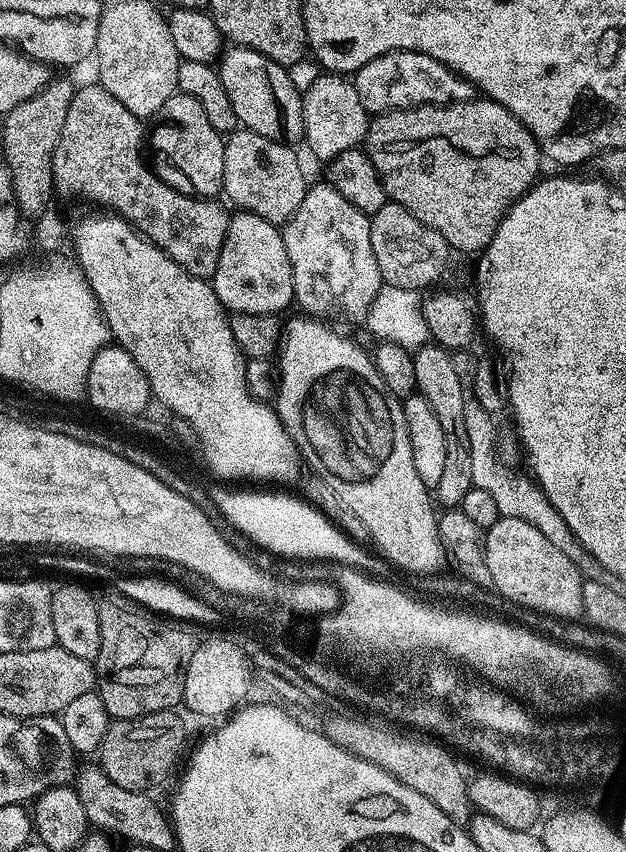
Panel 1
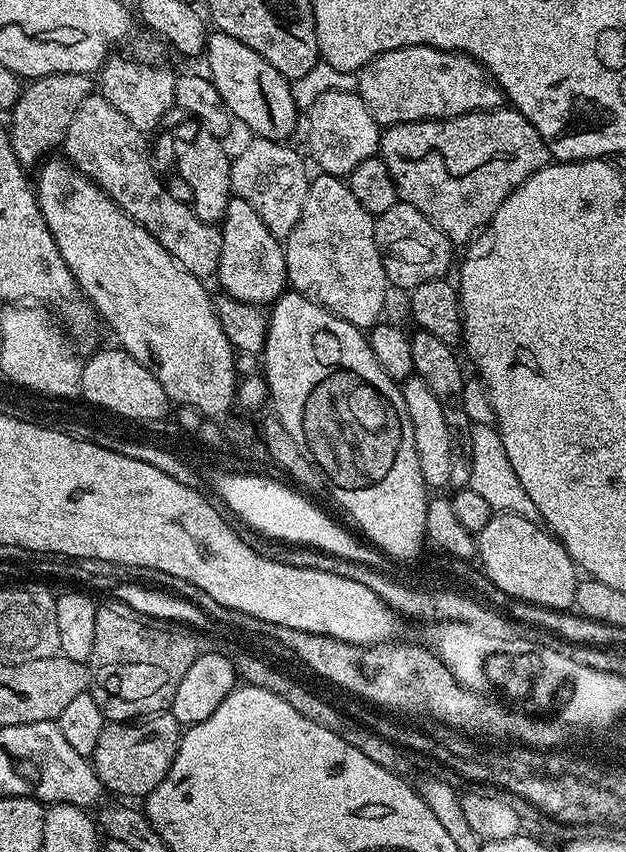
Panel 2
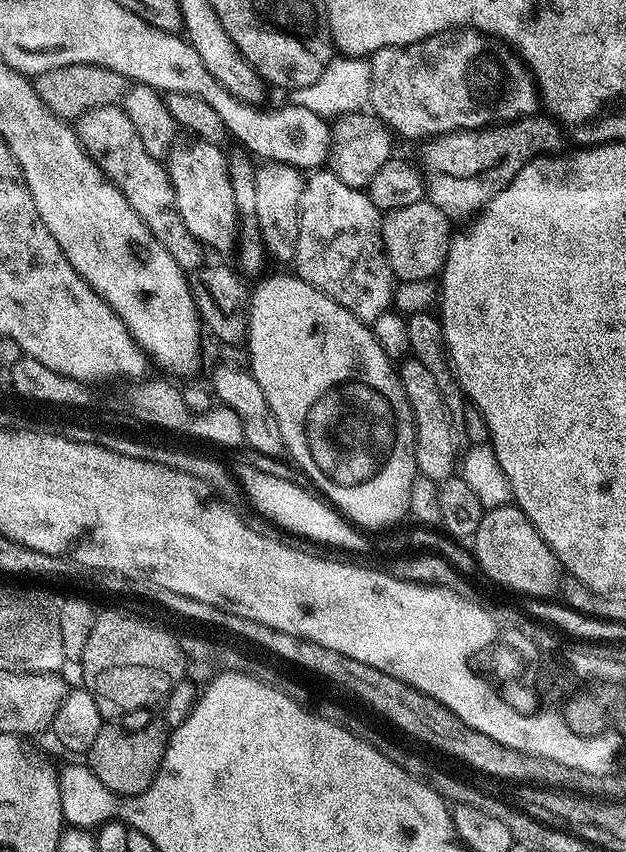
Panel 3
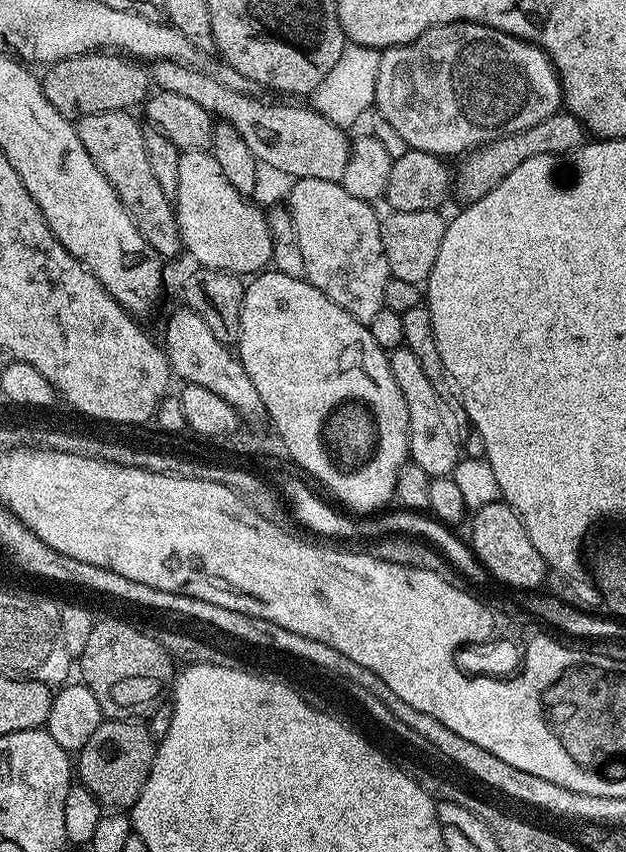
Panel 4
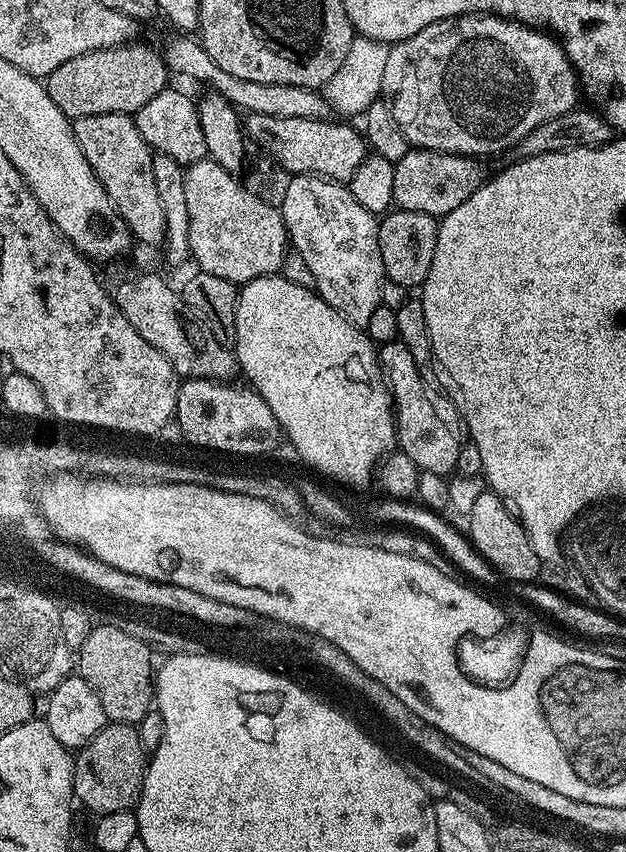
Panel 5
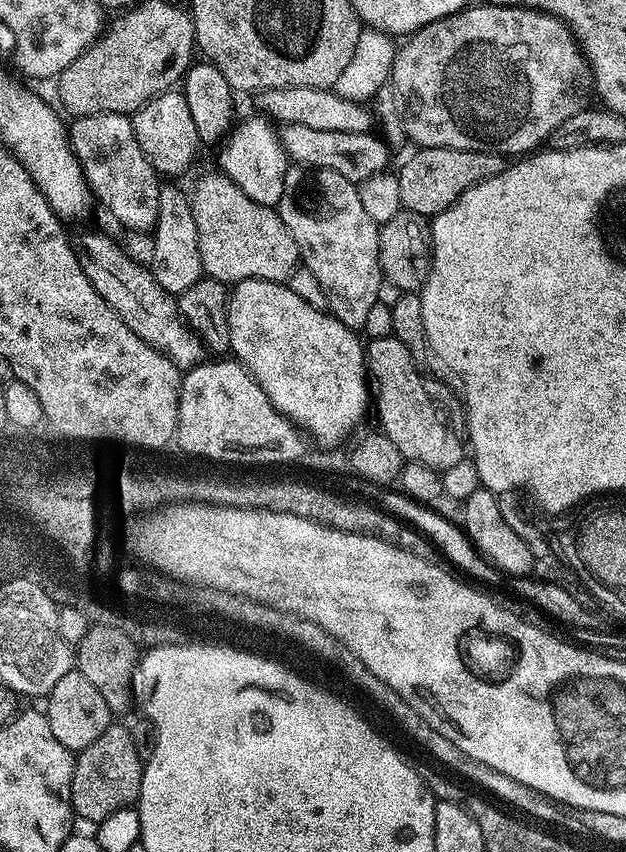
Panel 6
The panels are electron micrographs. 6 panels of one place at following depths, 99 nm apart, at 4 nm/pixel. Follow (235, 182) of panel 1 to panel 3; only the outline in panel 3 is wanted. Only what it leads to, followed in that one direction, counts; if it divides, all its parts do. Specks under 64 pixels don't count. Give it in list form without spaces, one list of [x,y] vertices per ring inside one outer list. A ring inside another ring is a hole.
[[[264,162],[256,169],[254,178],[254,191],[256,191],[257,204],[256,228],[260,240],[264,243],[264,251],[282,263],[291,265],[296,259],[298,246],[298,222],[300,221],[300,199],[304,189],[305,177],[301,169],[292,168],[289,164],[273,164]]]

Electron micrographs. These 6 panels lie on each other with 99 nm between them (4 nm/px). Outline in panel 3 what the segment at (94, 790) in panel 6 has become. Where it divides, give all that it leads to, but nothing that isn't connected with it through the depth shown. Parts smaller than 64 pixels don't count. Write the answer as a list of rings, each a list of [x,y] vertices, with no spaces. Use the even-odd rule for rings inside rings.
[[[112,722],[105,723],[98,730],[98,738],[94,738],[94,746],[90,746],[86,753],[87,767],[91,768],[98,782],[120,796],[142,796],[154,782],[168,749],[170,732],[163,723],[160,724],[148,724],[145,728],[127,732],[124,728],[115,728]]]

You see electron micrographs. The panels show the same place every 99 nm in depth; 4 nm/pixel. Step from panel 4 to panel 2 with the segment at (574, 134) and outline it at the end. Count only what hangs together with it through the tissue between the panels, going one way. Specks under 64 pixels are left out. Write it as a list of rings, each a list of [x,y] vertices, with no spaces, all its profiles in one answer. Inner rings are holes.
[[[501,106],[489,112],[471,112],[445,120],[389,124],[380,137],[378,155],[390,170],[397,197],[418,209],[456,246],[467,245],[492,221],[498,206],[506,202],[509,194],[522,186],[526,178],[542,170],[550,160],[546,142],[542,142],[542,134],[538,134],[527,118],[511,106]]]

